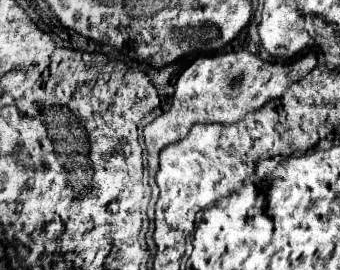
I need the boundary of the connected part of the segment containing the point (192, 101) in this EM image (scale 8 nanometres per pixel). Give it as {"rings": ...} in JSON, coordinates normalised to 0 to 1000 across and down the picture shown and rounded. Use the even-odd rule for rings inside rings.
{"rings":[[[700,185],[700,193],[665,193],[665,200],[635,200],[635,207],[582,207],[535,274],[529,274],[529,289],[524,289],[524,304],[518,304],[518,341],[512,341],[512,363],[506,363],[506,400],[494,407],[494,415],[482,415],[476,430],[465,430],[453,452],[441,452],[429,474],[424,474],[424,533],[429,537],[421,552],[421,659],[418,681],[424,693],[438,696],[438,711],[444,711],[444,693],[438,685],[438,637],[441,659],[453,659],[453,644],[459,644],[459,630],[465,630],[465,570],[471,570],[471,556],[482,548],[482,541],[494,541],[494,533],[506,533],[506,526],[524,526],[524,519],[535,519],[547,496],[553,496],[553,481],[565,474],[565,459],[694,459],[706,437],[718,437],[724,422],[735,422],[735,415],[753,415],[753,407],[765,407],[782,378],[794,378],[794,370],[812,370],[812,363],[824,363],[824,356],[835,356],[835,341],[859,319],[859,311],[871,311],[882,289],[894,289],[906,267],[918,267],[924,252],[929,252],[929,237],[935,237],[935,207],[924,200],[924,193],[912,193],[912,200],[894,200],[882,222],[865,222],[865,237],[800,237],[800,230],[782,230],[776,237],[776,222],[771,215],[759,215],[753,200],[741,200],[741,193],[729,193],[729,185]]]}

